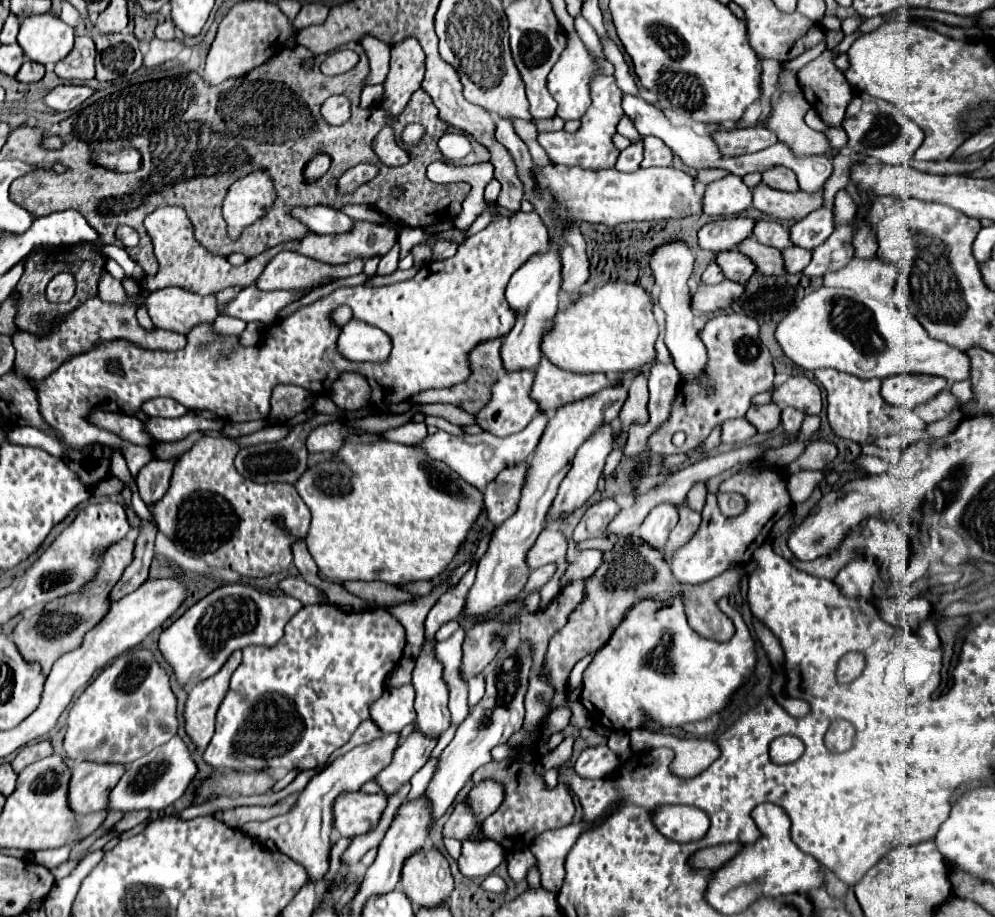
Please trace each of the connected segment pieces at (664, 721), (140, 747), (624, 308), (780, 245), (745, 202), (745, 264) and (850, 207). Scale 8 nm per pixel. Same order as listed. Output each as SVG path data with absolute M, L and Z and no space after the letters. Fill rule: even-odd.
M680 597L670 599L672 603L658 603L658 601L640 601L628 617L620 623L620 627L614 631L610 641L604 645L602 651L596 653L594 661L584 671L584 689L582 689L582 701L590 701L598 713L602 713L608 721L600 721L608 729L616 729L608 735L607 745L613 752L619 754L620 766L632 753L629 747L630 738L628 729L636 729L644 725L644 717L652 717L664 727L680 727L686 723L704 721L714 713L720 713L730 703L734 691L742 687L756 671L756 643L750 635L748 625L744 623L738 609L734 609L728 603L728 597L722 597L718 601L718 607L724 609L724 613L732 619L736 633L730 641L706 641L700 637L686 621L684 613L684 601Z
M132 649L108 665L74 701L68 715L64 751L68 759L92 763L132 763L176 735L176 695L152 651Z
M608 283L556 313L554 329L542 341L542 353L560 369L574 373L638 371L654 361L654 343L660 333L652 305L652 297L640 285Z
M758 221L754 227L754 237L760 243L776 247L776 249L786 249L792 245L788 227L778 221Z
M728 175L706 187L702 211L710 217L738 215L752 205L752 191L736 175Z
M736 249L718 253L716 263L720 265L724 277L732 279L736 283L746 283L752 277L752 273L756 271L756 265L752 263L752 259L746 257L744 253L736 251Z
M842 189L838 191L836 195L836 203L834 203L834 217L836 217L836 225L840 223L846 223L850 217L856 215L856 209L854 209L854 201L850 201L850 195L846 195Z

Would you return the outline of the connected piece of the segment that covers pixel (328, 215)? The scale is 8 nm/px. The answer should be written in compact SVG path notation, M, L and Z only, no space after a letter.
M310 207L310 209L292 209L292 217L302 221L310 231L318 235L340 235L354 229L354 219L334 211L330 207Z

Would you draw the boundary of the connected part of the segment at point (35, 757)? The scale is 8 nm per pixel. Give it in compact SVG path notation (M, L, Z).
M46 739L46 741L40 741L40 743L34 743L34 745L26 745L26 747L14 757L12 767L14 767L16 773L20 773L24 767L28 767L28 765L32 765L32 763L44 759L44 757L50 757L50 755L52 755L52 745L50 745L48 739Z

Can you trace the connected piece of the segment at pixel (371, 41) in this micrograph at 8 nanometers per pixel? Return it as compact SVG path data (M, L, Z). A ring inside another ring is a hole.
M364 35L360 39L360 45L366 51L366 57L370 59L370 75L366 77L366 85L376 85L376 83L384 83L386 75L388 75L388 61L390 61L390 47L372 37L372 35Z

